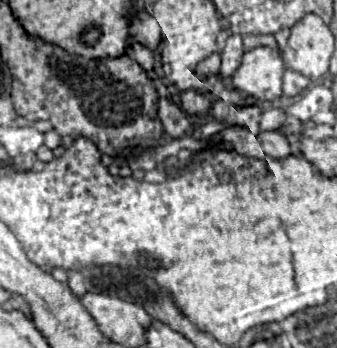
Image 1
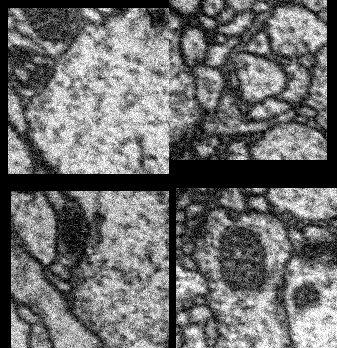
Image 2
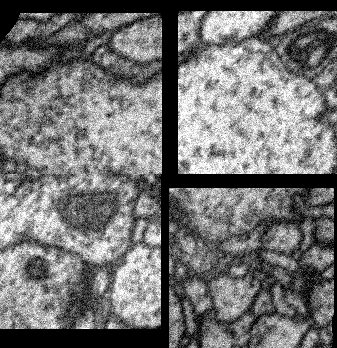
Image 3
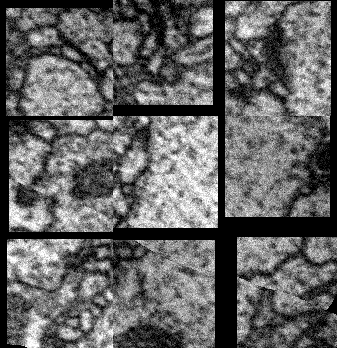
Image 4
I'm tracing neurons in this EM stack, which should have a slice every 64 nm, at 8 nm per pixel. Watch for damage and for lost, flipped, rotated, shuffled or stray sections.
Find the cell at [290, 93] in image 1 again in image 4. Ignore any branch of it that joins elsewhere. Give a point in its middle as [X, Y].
[129, 10]

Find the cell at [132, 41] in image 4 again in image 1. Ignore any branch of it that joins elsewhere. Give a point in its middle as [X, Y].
[260, 74]

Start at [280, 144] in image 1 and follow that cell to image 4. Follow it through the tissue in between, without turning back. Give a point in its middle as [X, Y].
[207, 19]

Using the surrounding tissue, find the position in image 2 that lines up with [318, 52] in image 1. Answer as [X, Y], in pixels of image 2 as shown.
[292, 22]

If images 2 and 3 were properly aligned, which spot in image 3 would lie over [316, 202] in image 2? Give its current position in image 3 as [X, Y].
[127, 293]

